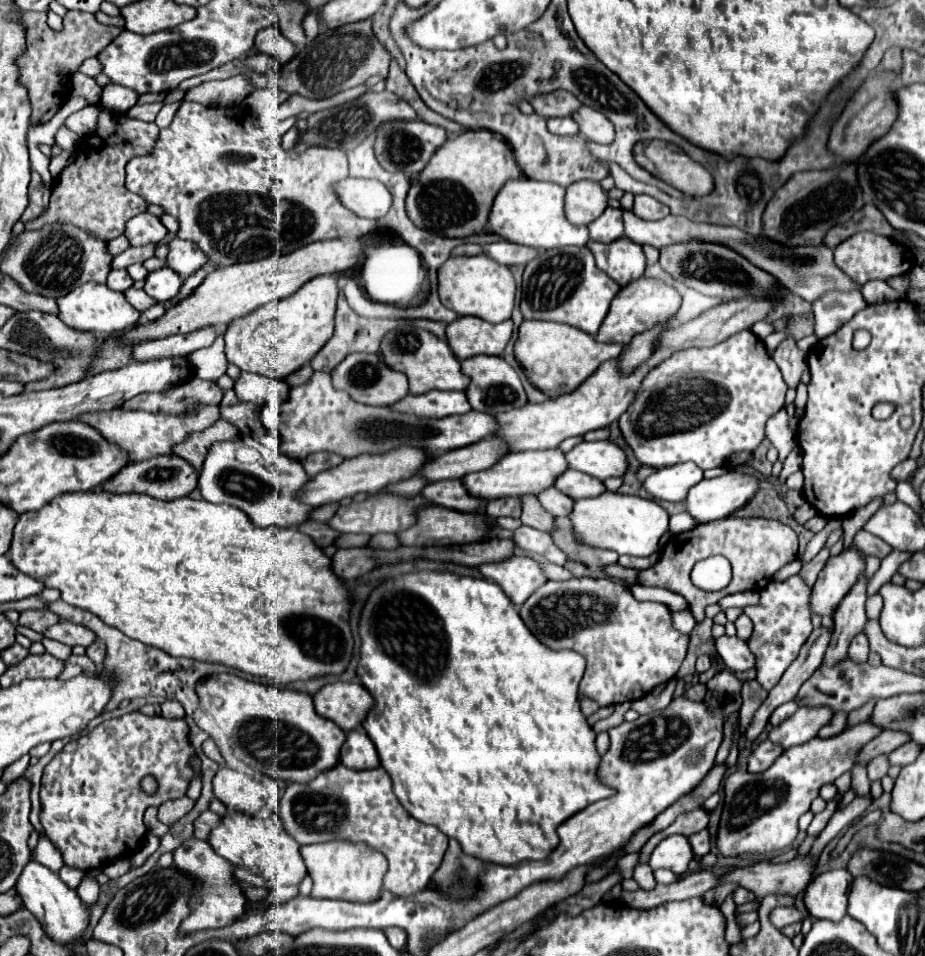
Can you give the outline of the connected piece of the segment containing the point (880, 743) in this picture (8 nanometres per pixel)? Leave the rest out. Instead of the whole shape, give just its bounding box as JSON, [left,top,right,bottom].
[856,732,908,766]

